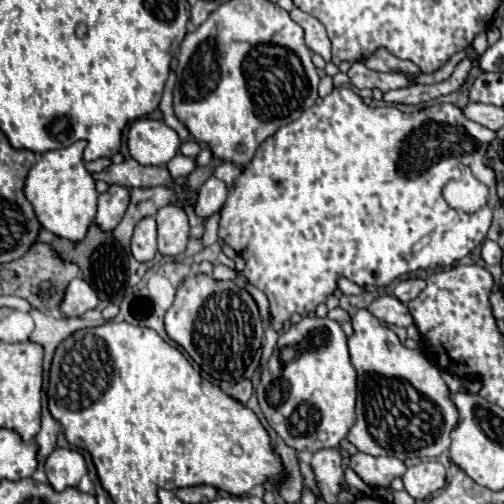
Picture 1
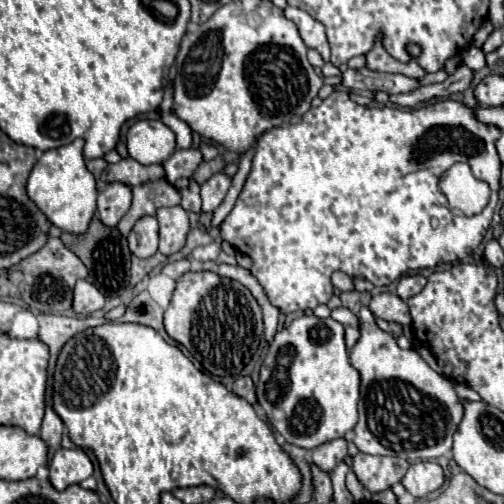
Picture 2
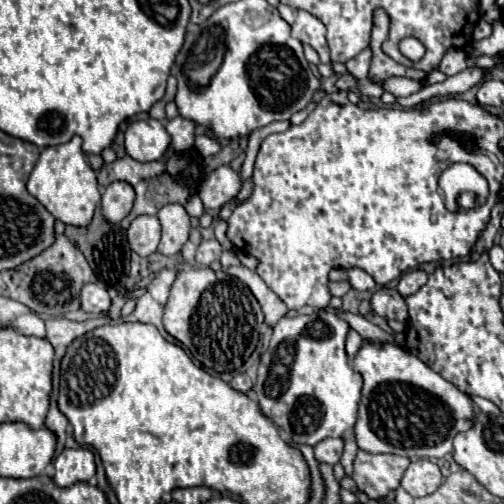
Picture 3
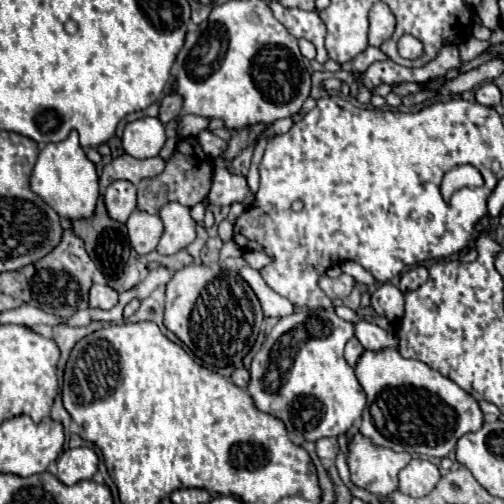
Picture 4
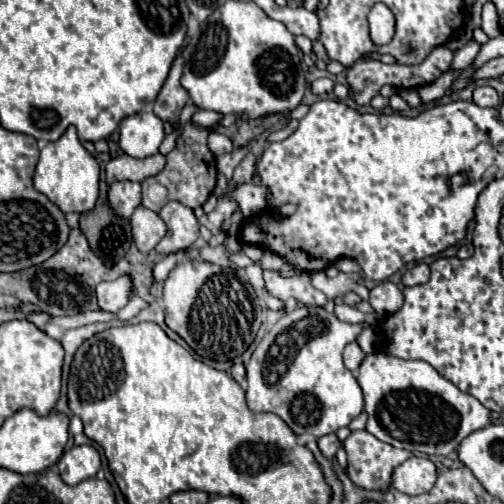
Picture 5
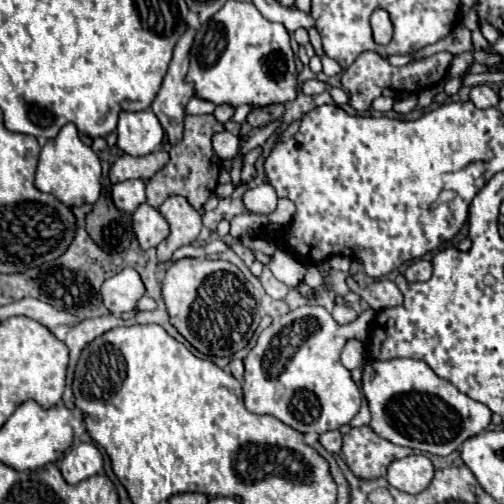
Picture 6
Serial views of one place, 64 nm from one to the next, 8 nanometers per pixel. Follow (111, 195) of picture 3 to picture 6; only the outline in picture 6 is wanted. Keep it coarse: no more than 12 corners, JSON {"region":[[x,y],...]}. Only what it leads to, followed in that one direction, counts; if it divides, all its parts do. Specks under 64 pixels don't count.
{"region":[[124,180],[112,188],[114,204],[134,212],[146,202],[144,180]]}

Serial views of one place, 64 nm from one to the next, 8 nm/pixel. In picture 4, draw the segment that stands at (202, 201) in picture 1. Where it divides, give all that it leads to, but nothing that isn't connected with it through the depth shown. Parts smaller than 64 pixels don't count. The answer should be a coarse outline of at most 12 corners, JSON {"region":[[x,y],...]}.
{"region":[[226,168],[214,170],[210,204],[234,202],[250,208],[256,194],[246,178]]}

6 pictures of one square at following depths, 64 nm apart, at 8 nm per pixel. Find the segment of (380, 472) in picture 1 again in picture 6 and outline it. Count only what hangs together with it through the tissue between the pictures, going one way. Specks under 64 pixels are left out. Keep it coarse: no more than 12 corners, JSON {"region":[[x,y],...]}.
{"region":[[352,428],[342,456],[360,478],[386,476],[390,462],[412,448],[396,446],[372,428]]}

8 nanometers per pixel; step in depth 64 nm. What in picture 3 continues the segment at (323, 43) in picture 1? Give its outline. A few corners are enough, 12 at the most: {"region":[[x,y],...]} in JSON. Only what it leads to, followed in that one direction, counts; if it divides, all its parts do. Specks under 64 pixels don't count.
{"region":[[284,4],[278,14],[292,36],[310,44],[330,64],[326,26],[306,10]]}

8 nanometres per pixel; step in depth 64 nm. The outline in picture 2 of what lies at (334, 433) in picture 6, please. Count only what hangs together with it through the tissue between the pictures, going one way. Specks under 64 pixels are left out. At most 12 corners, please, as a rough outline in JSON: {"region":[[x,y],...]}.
{"region":[[344,438],[312,450],[312,462],[332,472],[348,454]]}

